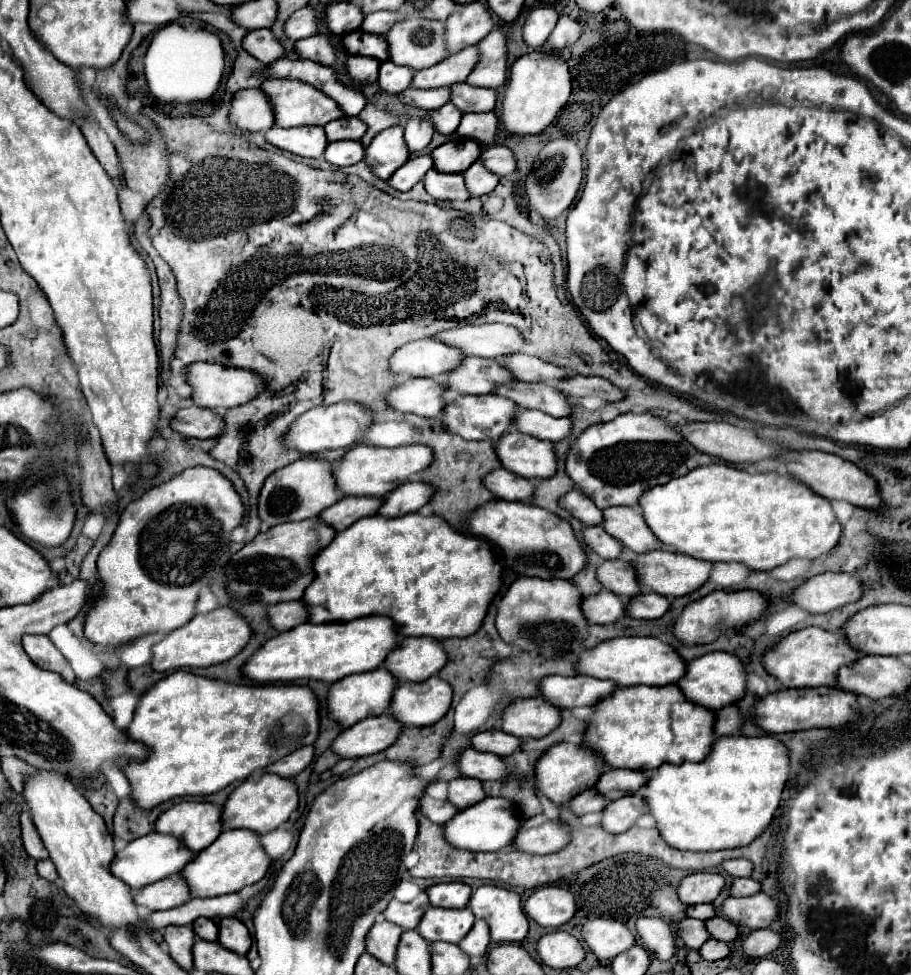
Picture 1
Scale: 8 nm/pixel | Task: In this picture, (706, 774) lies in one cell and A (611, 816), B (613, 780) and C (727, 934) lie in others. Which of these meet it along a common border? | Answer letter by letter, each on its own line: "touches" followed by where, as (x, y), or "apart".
A: touches (645, 801)
B: touches (645, 784)
C: apart

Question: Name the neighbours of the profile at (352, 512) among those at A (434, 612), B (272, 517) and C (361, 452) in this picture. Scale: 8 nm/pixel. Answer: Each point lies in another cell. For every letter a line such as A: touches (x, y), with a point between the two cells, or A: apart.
A: touches (357, 520)
B: touches (330, 505)
C: touches (364, 495)

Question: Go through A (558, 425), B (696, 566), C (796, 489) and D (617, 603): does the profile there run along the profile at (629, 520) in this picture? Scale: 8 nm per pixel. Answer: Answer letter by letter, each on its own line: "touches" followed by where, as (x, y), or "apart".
A: apart
B: touches (649, 551)
C: touches (649, 527)
D: apart

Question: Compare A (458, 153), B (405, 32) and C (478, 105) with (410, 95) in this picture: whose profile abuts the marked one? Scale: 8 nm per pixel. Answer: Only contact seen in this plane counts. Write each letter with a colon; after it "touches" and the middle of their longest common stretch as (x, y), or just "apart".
A: apart
B: apart
C: touches (451, 94)

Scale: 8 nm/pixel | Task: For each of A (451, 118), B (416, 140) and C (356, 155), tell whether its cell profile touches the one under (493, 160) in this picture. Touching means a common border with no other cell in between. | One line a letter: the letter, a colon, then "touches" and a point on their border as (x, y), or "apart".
A: apart
B: apart
C: apart

